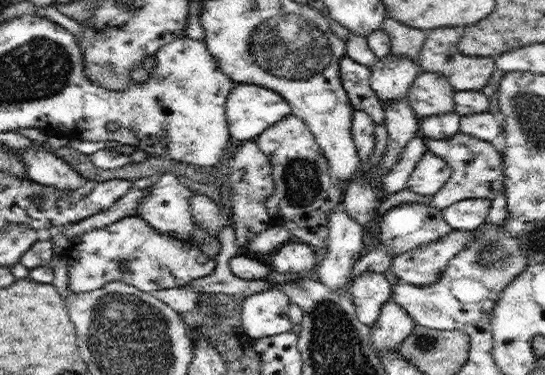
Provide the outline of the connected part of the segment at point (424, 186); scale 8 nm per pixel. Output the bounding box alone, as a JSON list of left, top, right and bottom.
[408,151,452,196]

